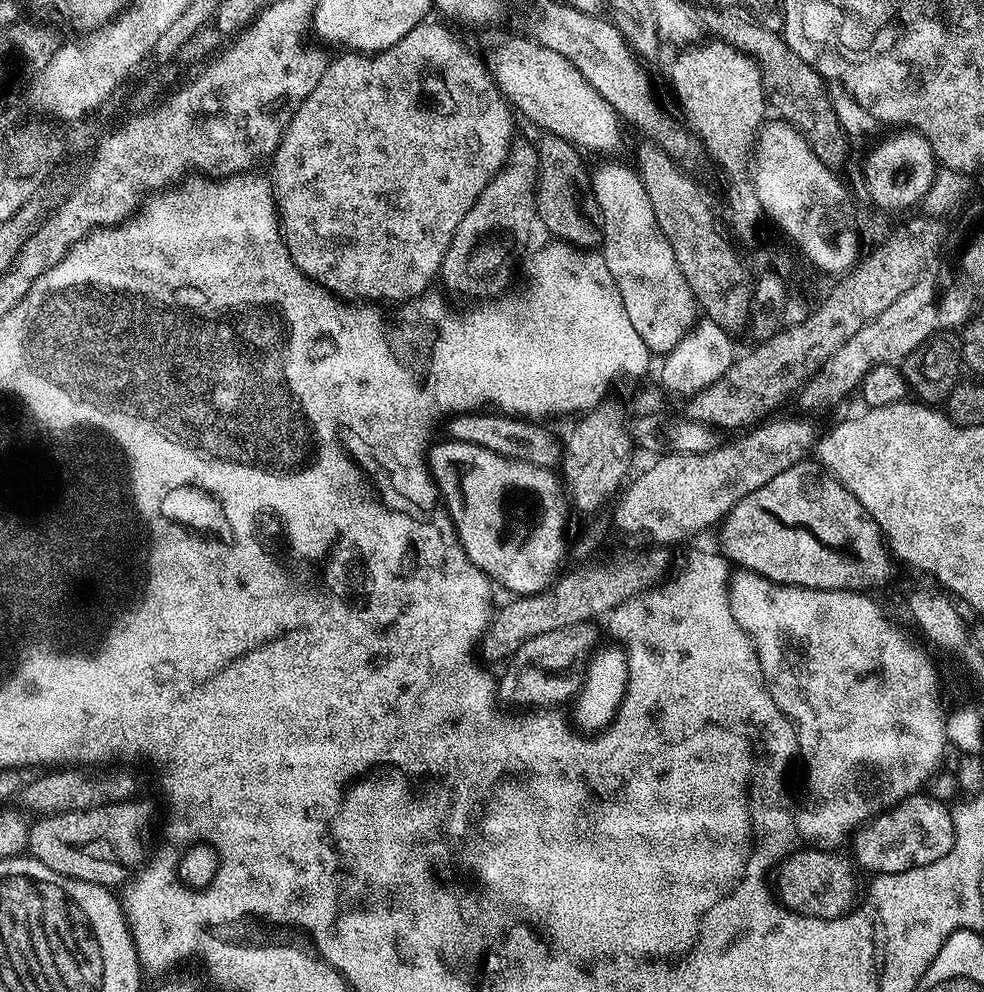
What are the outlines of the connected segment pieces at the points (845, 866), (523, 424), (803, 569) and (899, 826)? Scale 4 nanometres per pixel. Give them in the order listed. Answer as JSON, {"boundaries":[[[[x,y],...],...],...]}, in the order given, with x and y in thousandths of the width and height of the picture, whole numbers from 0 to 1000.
{"boundaries":[[[[817,853],[797,864],[788,876],[787,902],[798,915],[812,923],[826,923],[836,927],[850,927],[867,914],[870,903],[868,871],[850,857],[838,857],[828,853]]],[[[500,413],[476,414],[466,417],[456,418],[455,421],[455,435],[454,439],[458,443],[465,446],[474,446],[475,448],[485,448],[494,454],[502,454],[502,458],[510,458],[511,460],[519,460],[521,464],[534,464],[540,468],[546,468],[548,472],[561,472],[562,469],[570,463],[571,448],[564,444],[559,436],[551,431],[547,431],[543,427],[539,427],[538,422],[535,421],[521,421],[516,417],[505,417]]],[[[814,466],[791,478],[772,493],[758,498],[731,529],[731,555],[749,574],[776,581],[789,589],[849,597],[878,597],[886,595],[882,593],[896,592],[907,577],[908,566],[900,555],[894,533],[868,498],[855,490],[849,480],[832,475],[828,476],[821,466]]],[[[946,800],[923,802],[915,810],[894,819],[870,836],[868,867],[873,874],[875,871],[880,878],[890,883],[913,881],[926,875],[945,873],[945,869],[961,865],[970,853],[971,844],[967,820],[960,807],[951,806]]]]}

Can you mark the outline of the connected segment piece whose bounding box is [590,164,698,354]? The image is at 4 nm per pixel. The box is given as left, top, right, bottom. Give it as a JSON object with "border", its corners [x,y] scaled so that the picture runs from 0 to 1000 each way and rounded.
{"border":[[[614,165],[600,177],[602,195],[614,214],[612,255],[618,269],[616,278],[626,287],[636,321],[648,333],[660,356],[678,357],[708,326],[709,307],[681,244],[677,244],[677,236],[669,228],[669,220],[665,220],[657,188],[639,166],[638,169],[634,165]]]}

